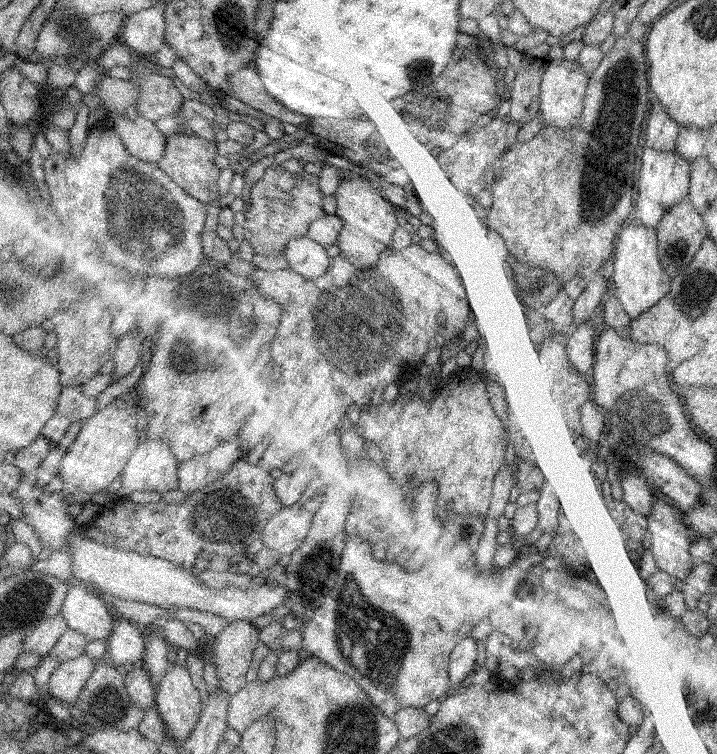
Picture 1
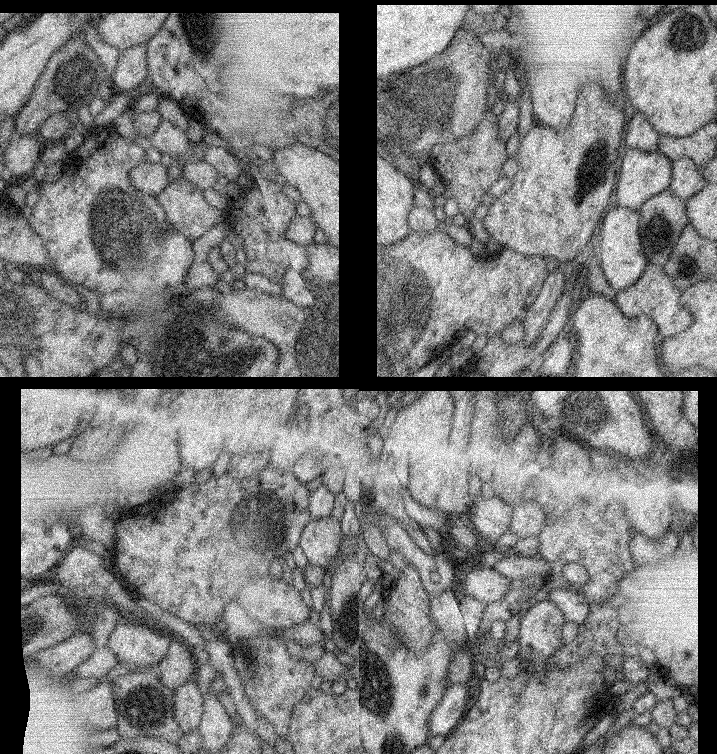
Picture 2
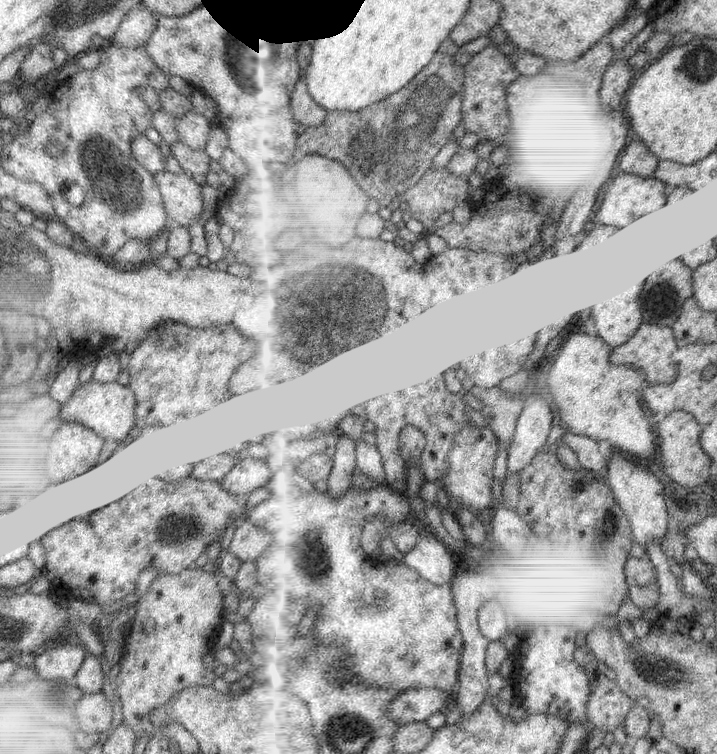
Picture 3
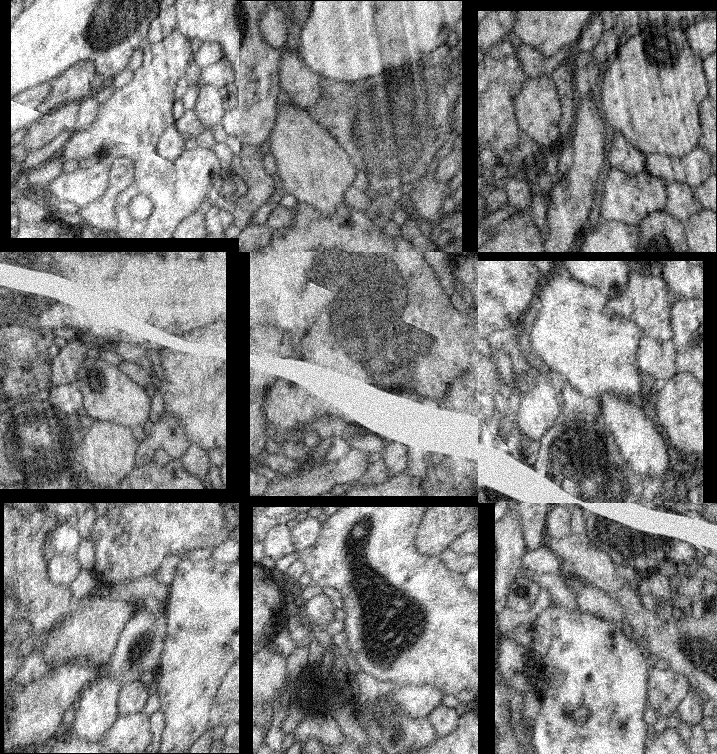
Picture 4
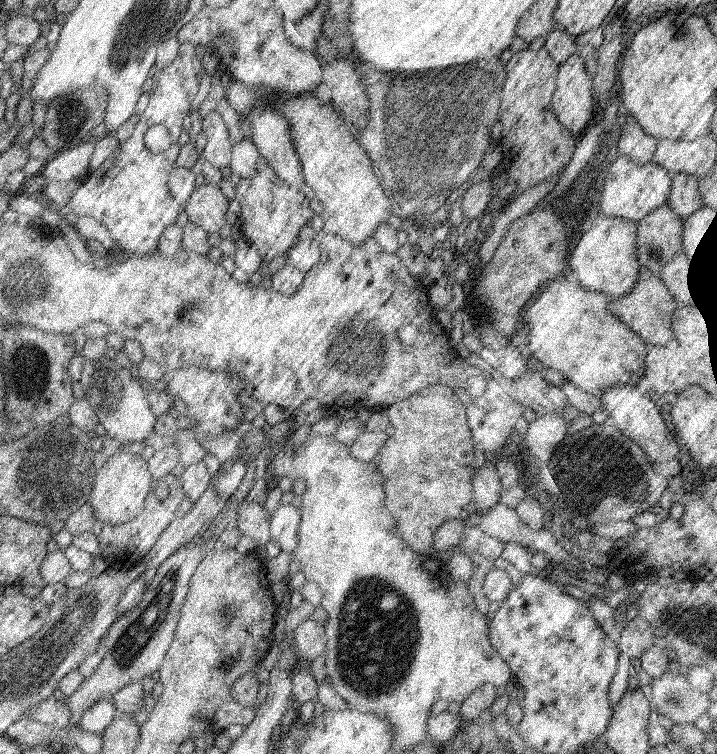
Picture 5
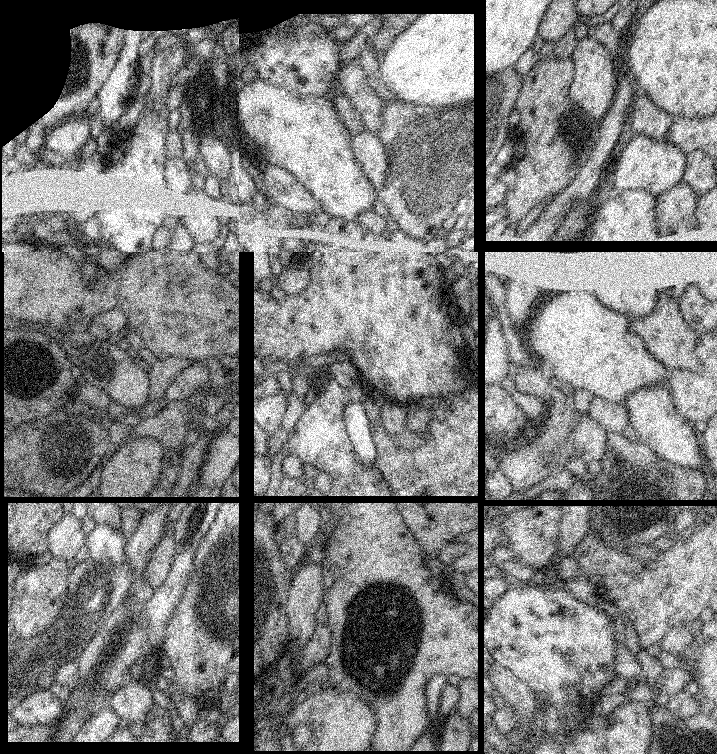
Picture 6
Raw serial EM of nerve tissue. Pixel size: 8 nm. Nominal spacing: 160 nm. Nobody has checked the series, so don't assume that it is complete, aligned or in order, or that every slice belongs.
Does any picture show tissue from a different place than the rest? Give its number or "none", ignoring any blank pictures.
none

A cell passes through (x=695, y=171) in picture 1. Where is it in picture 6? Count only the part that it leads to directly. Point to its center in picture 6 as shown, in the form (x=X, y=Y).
(x=700, y=173)

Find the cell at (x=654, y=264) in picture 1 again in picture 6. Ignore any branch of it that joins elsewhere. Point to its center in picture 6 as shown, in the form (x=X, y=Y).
(x=625, y=228)

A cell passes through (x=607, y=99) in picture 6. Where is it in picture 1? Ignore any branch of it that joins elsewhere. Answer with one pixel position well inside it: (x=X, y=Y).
(x=563, y=85)

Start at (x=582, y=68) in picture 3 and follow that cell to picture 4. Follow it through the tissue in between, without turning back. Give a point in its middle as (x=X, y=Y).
(x=533, y=63)

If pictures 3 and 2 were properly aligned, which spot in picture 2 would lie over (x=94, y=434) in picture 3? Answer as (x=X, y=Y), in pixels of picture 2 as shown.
(x=173, y=450)

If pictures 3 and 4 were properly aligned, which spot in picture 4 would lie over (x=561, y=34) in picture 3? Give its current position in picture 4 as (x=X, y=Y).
(x=547, y=27)

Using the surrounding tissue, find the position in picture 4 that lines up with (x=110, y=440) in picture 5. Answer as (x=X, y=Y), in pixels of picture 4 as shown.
(x=96, y=413)

